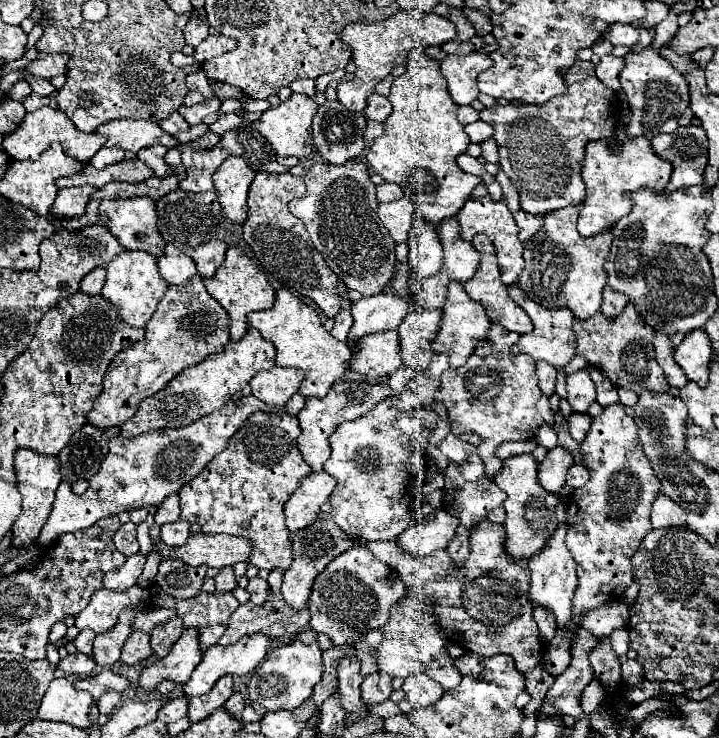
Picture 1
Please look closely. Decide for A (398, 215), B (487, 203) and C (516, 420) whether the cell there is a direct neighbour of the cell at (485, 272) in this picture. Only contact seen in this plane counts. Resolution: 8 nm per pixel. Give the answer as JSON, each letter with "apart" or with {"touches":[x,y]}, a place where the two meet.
{"A":"apart","B":{"touches":[494,254]},"C":{"touches":[507,328]}}

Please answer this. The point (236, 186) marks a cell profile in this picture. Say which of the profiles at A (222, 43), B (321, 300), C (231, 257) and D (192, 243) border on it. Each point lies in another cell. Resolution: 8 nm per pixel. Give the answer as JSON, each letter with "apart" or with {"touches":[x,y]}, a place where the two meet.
{"A":"apart","B":{"touches":[247,198]},"C":"apart","D":{"touches":[220,203]}}

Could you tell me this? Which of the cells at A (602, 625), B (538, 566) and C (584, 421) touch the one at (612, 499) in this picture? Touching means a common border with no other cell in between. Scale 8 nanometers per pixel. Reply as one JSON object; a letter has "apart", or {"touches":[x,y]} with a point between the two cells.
{"A":{"touches":[598,607]},"B":{"touches":[576,575]},"C":{"touches":[588,430]}}

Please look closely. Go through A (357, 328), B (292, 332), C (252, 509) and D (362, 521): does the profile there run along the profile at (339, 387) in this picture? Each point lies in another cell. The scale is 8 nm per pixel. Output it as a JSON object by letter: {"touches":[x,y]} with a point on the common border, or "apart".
{"A":"apart","B":{"touches":[327,392]},"C":{"touches":[298,447]},"D":{"touches":[349,420]}}

